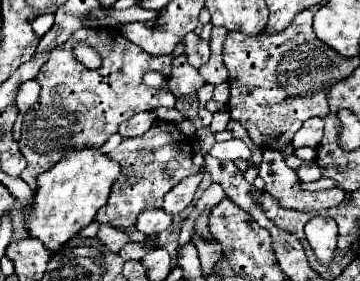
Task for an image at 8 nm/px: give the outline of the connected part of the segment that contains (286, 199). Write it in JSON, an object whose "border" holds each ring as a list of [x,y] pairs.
{"border":[[[264,149],[262,163],[258,167],[258,177],[266,183],[266,191],[272,193],[282,207],[296,211],[320,211],[336,207],[344,201],[342,189],[326,189],[326,191],[304,191],[296,177],[296,171],[284,163],[280,151]]]}

